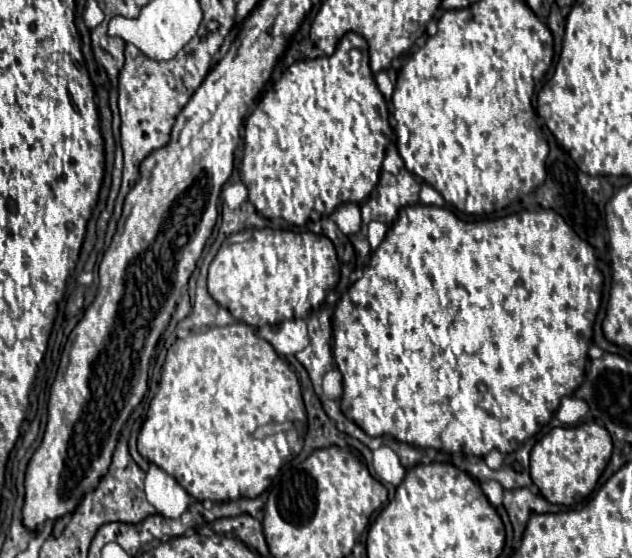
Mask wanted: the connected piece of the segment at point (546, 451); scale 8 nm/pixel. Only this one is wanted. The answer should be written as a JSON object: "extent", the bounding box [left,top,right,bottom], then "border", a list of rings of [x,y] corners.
{"extent":[530,422,612,506],"border":[[[582,422],[574,428],[552,428],[530,452],[530,474],[540,494],[560,506],[574,506],[592,494],[596,482],[612,456],[612,438],[596,422]]]}

